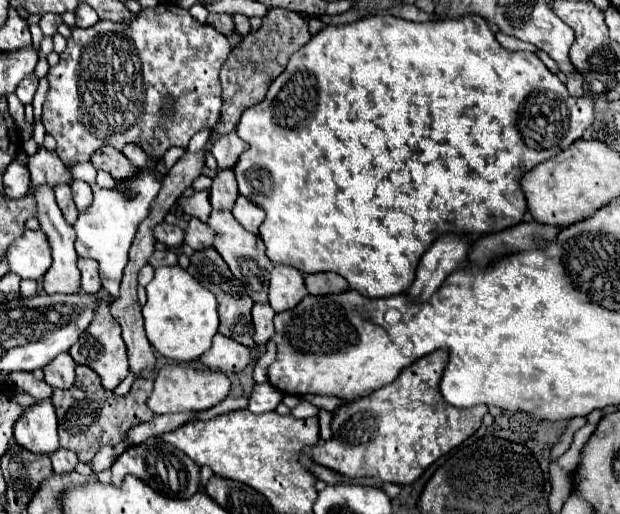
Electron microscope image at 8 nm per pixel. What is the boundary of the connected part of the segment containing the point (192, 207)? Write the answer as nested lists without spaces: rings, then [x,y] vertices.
[[[202,190],[202,192],[194,192],[190,198],[180,196],[176,200],[176,206],[180,206],[184,214],[194,216],[194,218],[206,222],[208,220],[208,214],[212,212],[212,206],[210,206],[210,200],[208,198],[210,198],[210,192],[208,190]]]

